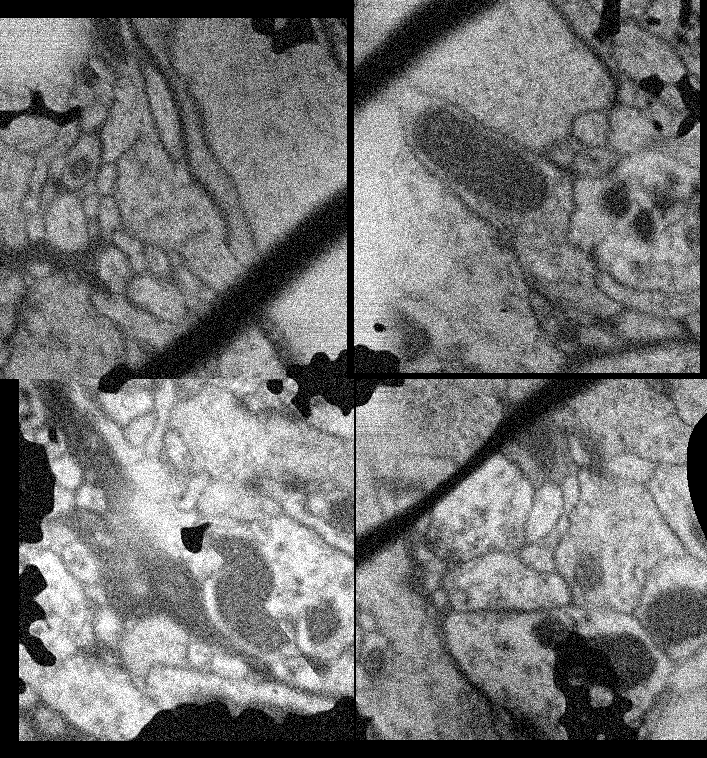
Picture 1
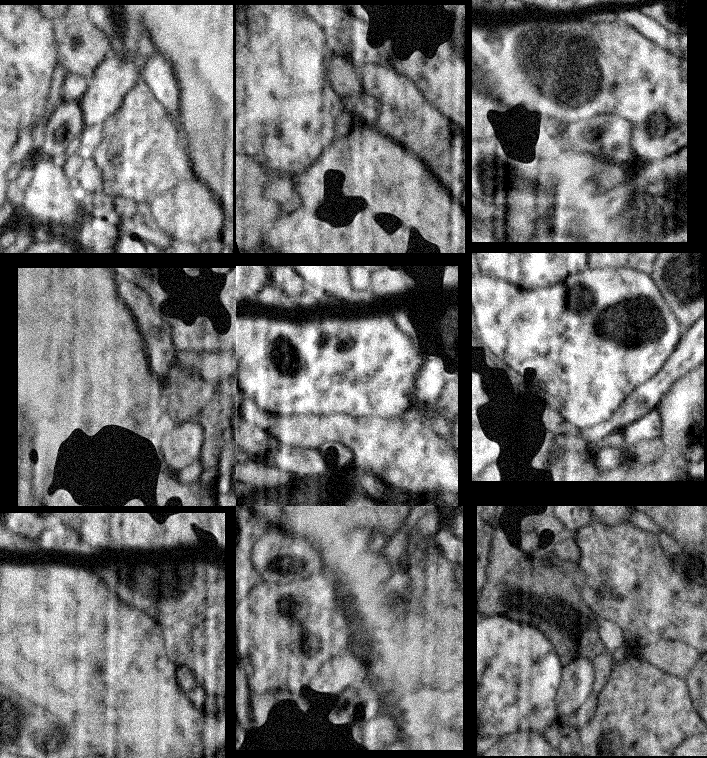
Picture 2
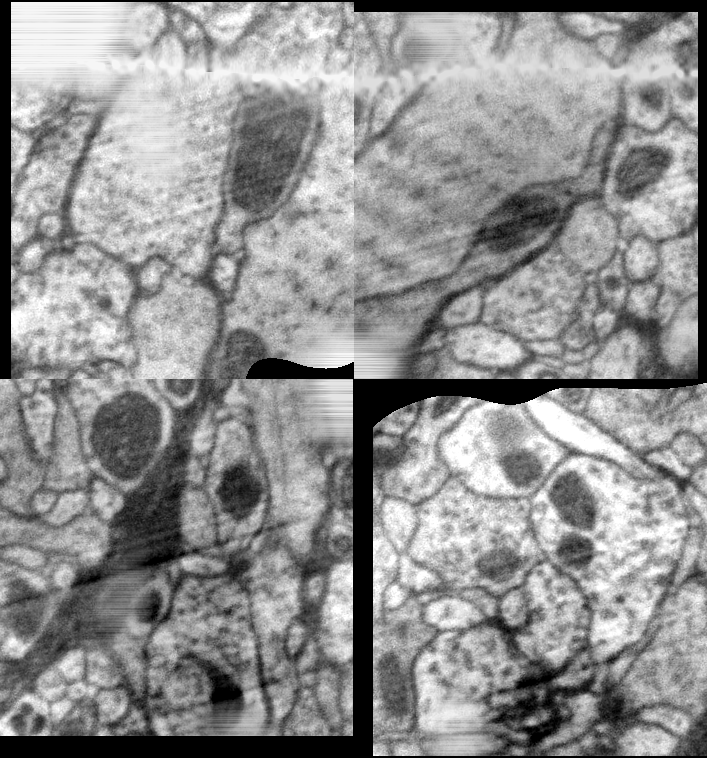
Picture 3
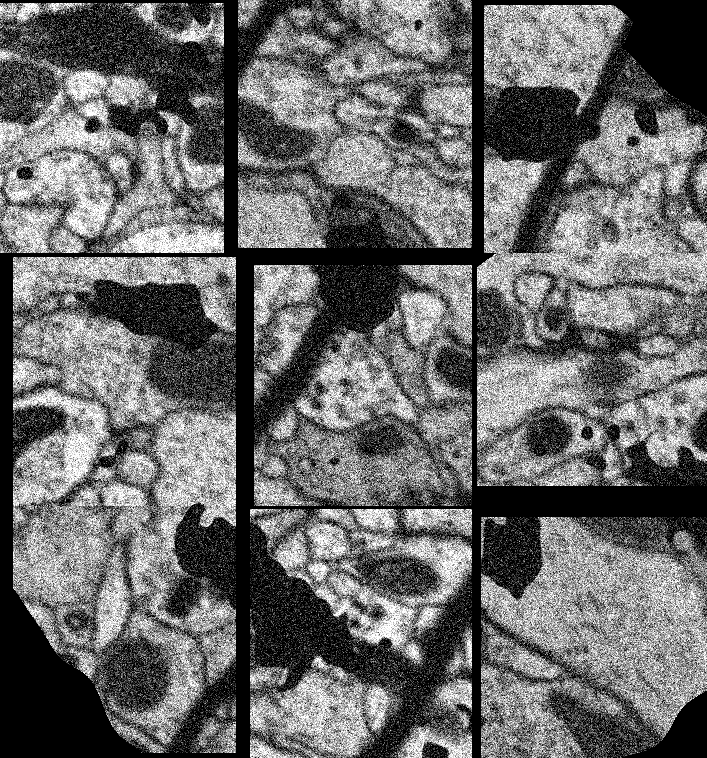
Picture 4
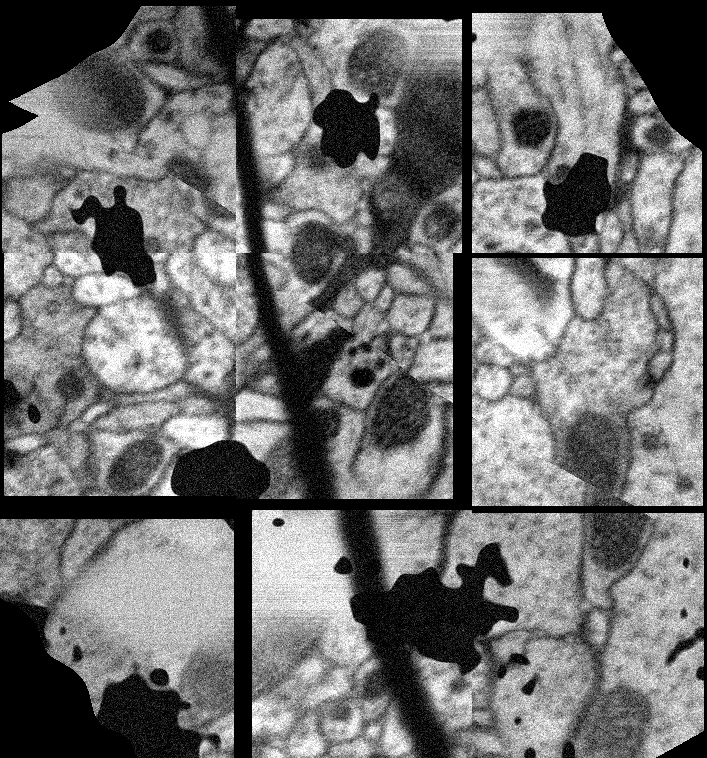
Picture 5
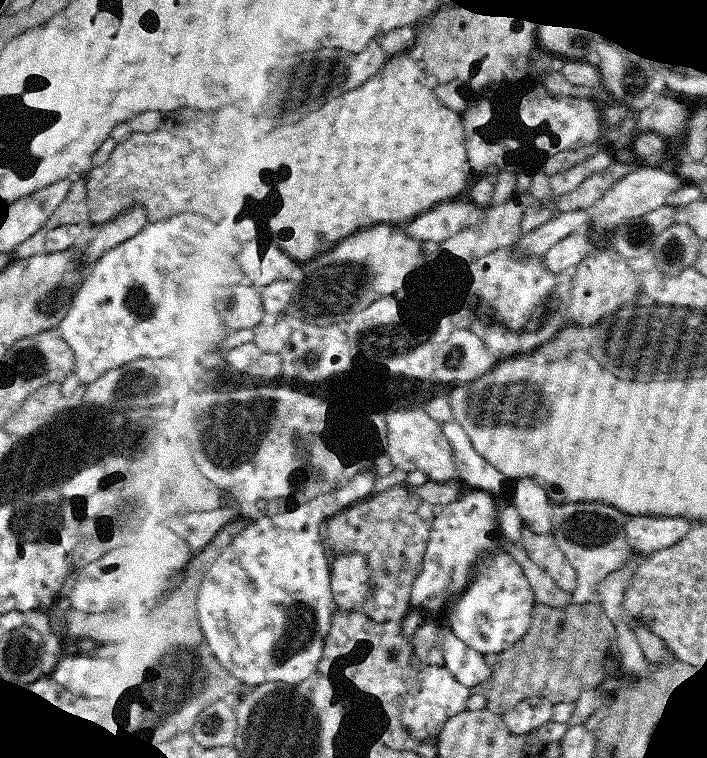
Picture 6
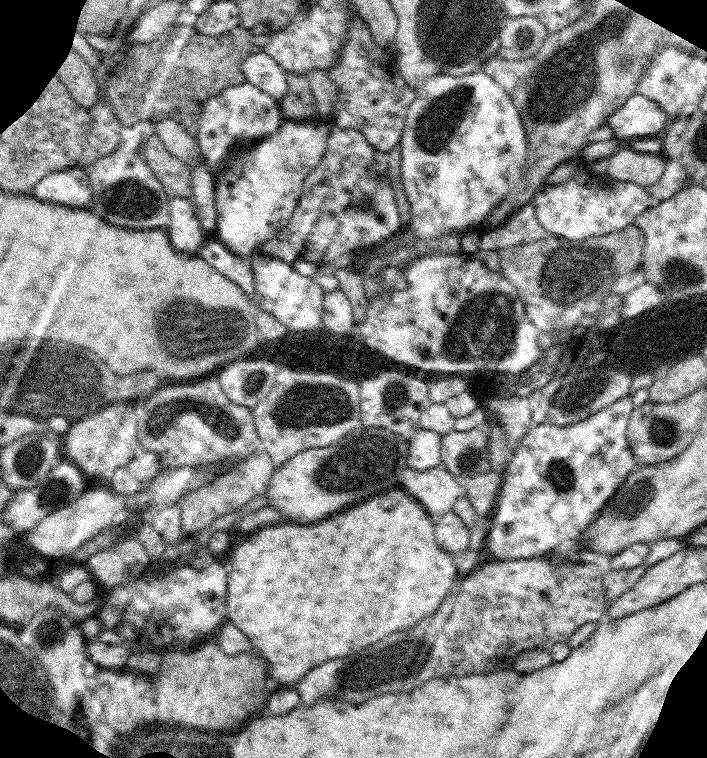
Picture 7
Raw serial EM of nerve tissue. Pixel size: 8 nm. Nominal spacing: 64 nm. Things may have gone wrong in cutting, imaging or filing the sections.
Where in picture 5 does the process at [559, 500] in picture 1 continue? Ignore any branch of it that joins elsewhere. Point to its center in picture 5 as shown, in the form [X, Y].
[92, 290]

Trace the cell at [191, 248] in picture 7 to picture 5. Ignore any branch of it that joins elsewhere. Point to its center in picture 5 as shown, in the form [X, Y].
[206, 433]

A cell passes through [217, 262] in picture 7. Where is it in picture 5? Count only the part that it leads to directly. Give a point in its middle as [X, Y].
[246, 405]

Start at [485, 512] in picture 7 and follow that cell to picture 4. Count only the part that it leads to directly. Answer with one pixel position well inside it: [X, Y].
[85, 501]

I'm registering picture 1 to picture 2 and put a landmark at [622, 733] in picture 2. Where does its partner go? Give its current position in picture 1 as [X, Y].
[591, 551]

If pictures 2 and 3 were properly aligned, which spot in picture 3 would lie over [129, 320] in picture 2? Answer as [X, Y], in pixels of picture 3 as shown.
[408, 114]

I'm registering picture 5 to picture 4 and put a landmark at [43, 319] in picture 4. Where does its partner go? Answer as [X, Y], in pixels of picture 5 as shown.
[651, 312]

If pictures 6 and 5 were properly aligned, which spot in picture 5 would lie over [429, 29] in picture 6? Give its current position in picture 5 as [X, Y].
[584, 660]

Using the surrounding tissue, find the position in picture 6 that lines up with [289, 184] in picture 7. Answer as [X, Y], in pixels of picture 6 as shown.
[437, 558]

